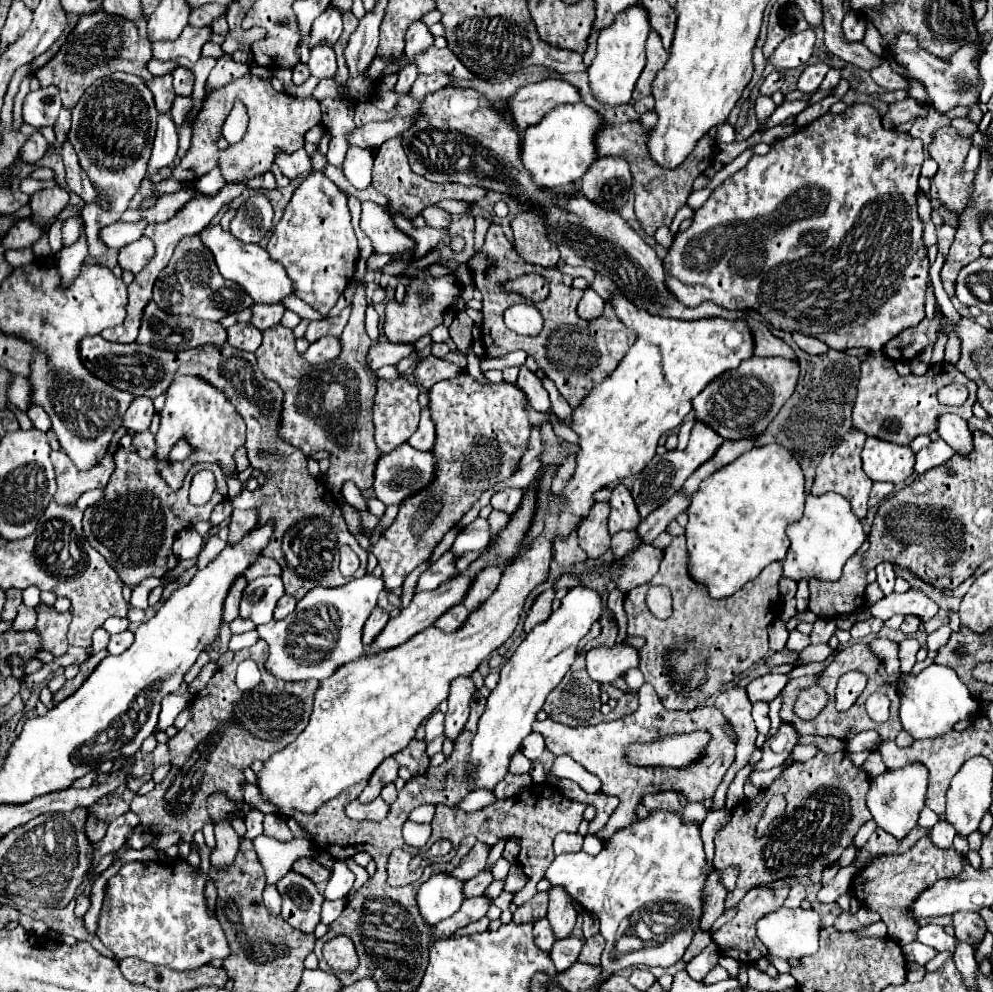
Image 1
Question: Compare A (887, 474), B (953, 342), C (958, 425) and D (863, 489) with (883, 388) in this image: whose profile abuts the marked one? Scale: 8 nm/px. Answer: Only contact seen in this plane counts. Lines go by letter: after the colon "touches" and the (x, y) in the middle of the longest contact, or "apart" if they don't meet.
A: touches (888, 440)
B: touches (949, 362)
C: touches (951, 413)
D: touches (860, 430)

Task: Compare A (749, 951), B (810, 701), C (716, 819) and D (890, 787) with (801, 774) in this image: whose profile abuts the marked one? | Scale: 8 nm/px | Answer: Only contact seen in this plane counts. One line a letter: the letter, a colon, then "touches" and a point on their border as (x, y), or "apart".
A: touches (745, 894)
B: apart
C: touches (713, 839)
D: touches (866, 799)

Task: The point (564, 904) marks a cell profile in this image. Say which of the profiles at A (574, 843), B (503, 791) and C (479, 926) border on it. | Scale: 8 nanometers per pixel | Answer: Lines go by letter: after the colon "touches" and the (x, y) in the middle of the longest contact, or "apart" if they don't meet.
A: apart
B: apart
C: apart

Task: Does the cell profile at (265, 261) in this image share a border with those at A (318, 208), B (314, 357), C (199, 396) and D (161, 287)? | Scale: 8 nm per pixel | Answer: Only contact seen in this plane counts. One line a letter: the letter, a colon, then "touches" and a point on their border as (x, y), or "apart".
A: touches (284, 268)
B: apart
C: apart
D: touches (214, 259)

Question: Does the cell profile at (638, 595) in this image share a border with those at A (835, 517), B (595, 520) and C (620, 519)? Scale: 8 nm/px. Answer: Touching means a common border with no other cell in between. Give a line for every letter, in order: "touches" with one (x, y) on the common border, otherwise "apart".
A: touches (781, 568)
B: apart
C: apart

